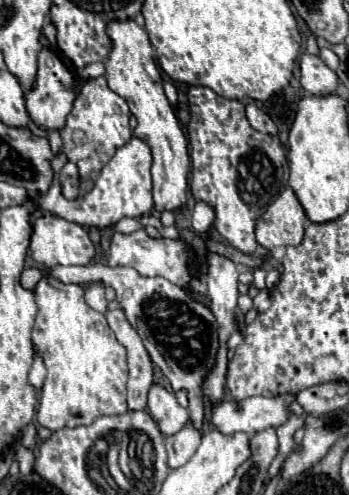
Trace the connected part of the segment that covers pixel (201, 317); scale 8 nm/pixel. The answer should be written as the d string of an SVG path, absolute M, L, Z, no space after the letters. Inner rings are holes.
M90 264L90 266L56 266L52 270L36 270L26 268L22 272L22 286L28 290L36 288L36 282L52 274L60 282L72 284L88 284L88 282L102 282L104 286L112 286L116 290L116 300L126 314L130 326L140 334L152 362L162 370L164 378L170 382L172 390L186 390L188 392L188 410L190 420L200 430L204 418L204 396L202 396L202 382L206 374L214 368L216 354L220 348L218 340L218 324L210 308L196 302L190 292L182 286L176 286L160 276L140 276L132 268L110 268L104 264Z

